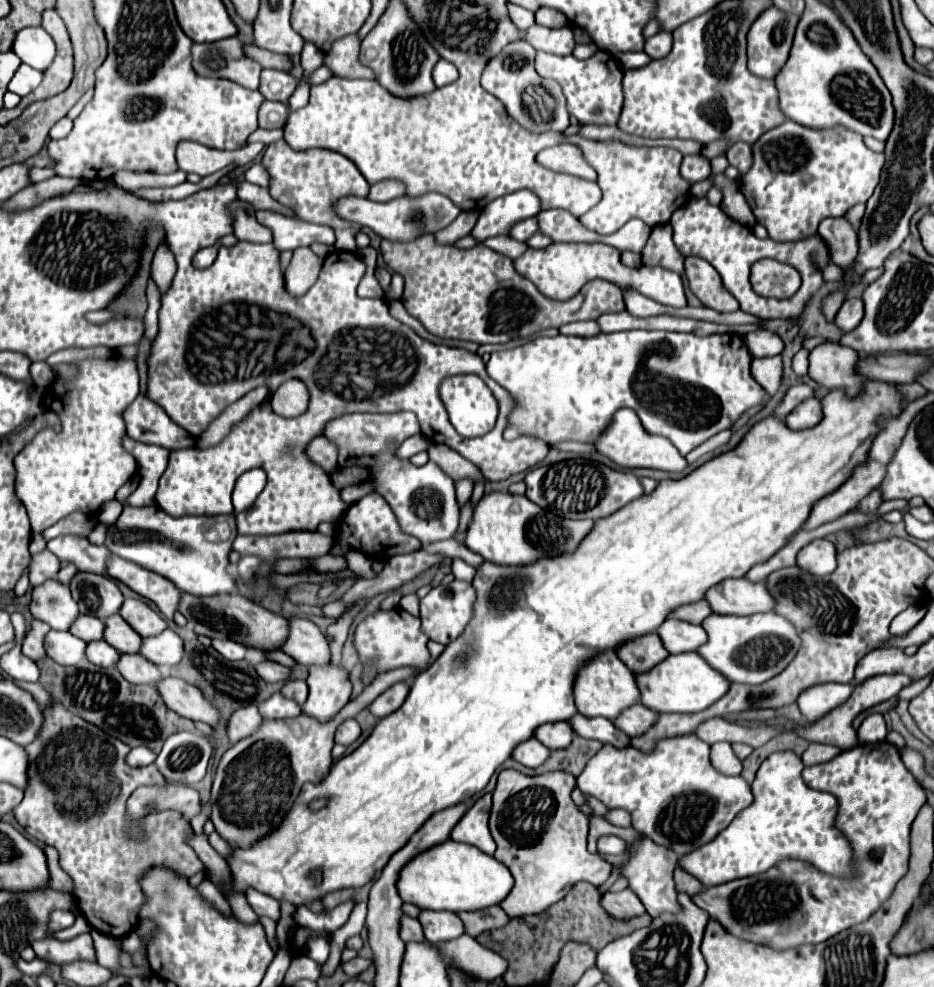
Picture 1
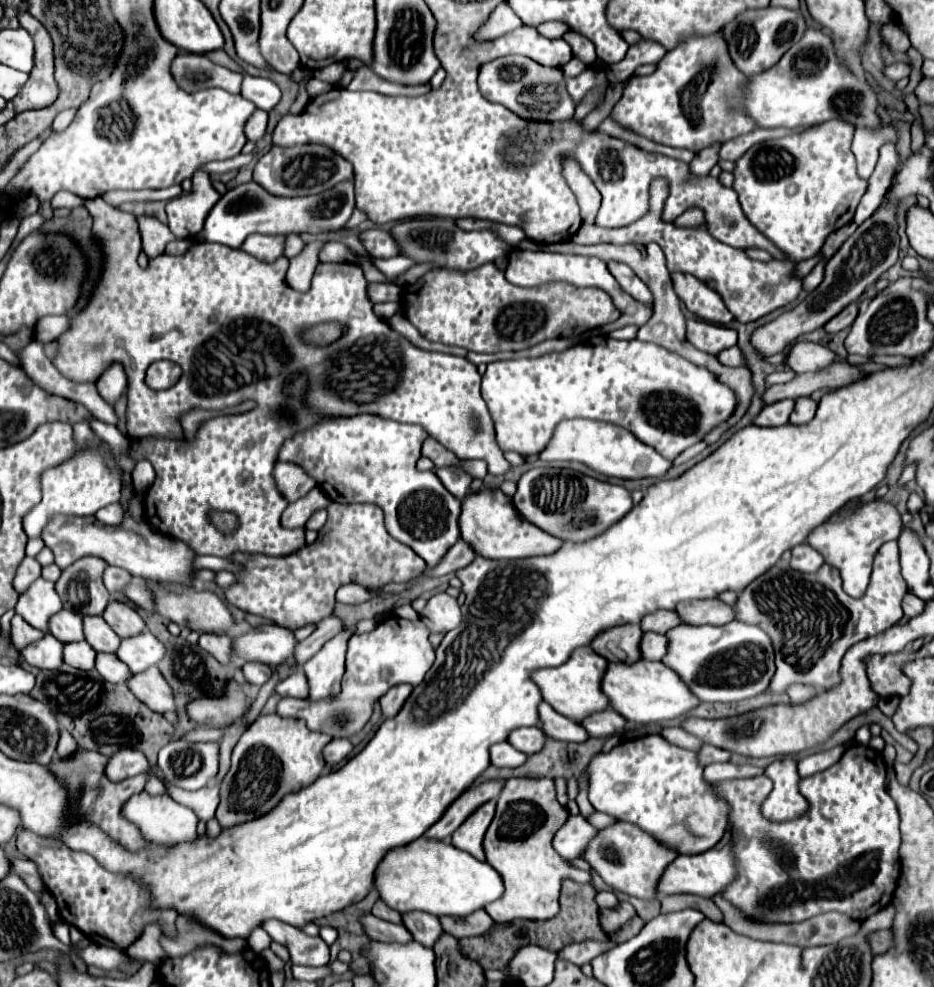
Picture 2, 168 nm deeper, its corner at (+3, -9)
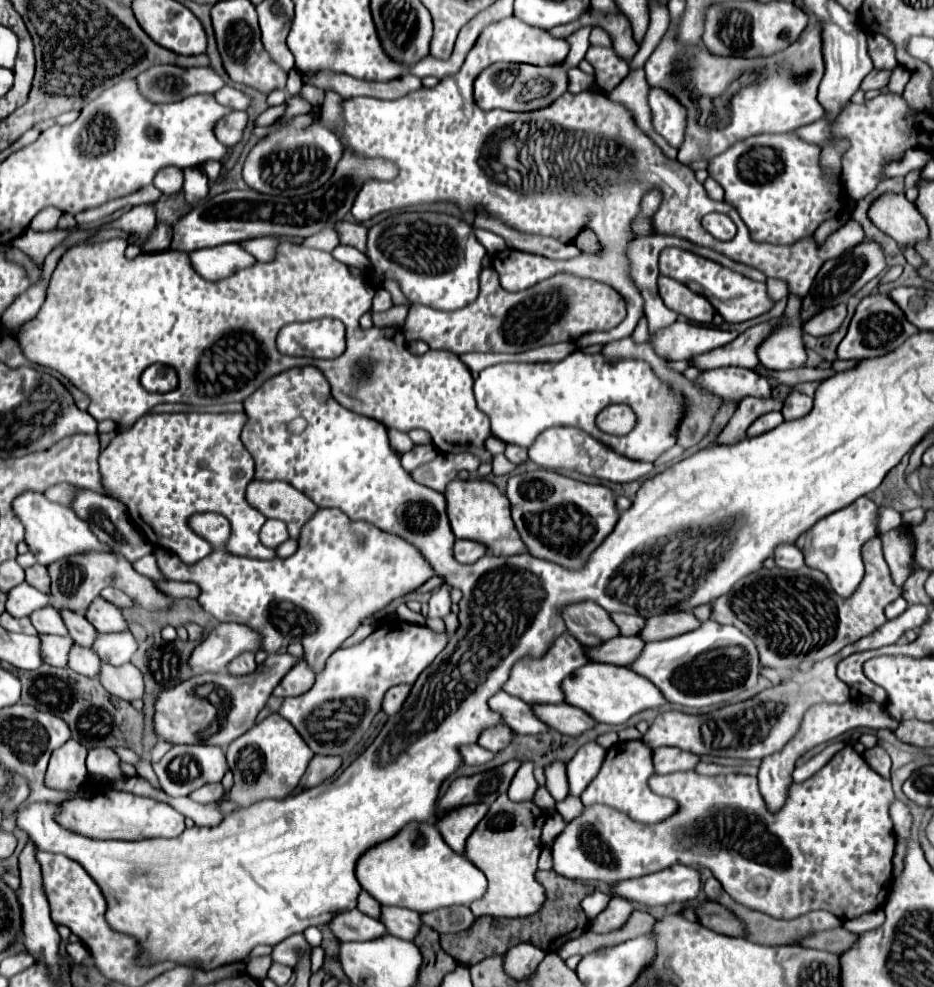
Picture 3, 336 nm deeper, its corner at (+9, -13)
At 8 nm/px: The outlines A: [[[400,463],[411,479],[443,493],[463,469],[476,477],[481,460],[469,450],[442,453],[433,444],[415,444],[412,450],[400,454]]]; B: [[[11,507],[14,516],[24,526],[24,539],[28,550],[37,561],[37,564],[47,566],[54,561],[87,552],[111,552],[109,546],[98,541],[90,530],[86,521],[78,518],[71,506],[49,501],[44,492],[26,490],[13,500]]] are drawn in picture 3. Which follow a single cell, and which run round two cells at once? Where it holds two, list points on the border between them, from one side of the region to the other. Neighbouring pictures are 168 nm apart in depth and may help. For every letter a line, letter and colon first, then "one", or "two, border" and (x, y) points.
A: two, border (439, 452), (434, 458), (416, 466), (409, 472)
B: one

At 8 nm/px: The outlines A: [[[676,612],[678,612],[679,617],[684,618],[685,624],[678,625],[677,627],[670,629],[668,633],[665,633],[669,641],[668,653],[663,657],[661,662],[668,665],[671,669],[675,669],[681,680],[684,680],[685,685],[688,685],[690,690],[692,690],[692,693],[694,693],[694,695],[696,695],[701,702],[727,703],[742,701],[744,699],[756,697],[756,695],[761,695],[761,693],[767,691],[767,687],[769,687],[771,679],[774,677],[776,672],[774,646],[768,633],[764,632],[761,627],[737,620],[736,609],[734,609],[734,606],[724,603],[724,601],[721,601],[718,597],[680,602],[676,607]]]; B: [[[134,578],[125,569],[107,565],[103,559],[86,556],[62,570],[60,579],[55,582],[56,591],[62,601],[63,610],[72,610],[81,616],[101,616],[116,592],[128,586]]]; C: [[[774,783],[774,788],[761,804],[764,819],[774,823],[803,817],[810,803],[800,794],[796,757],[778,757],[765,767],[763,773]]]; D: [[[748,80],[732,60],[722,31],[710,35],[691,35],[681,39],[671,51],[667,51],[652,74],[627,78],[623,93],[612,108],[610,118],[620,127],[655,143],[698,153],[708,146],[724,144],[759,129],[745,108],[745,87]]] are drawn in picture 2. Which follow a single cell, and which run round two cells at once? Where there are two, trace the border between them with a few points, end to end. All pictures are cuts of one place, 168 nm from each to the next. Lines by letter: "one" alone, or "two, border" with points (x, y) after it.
A: two, border (736, 620), (731, 620), (722, 625), (685, 624)
B: two, border (107, 565), (102, 571), (101, 578), (105, 588), (112, 595)
C: one
D: one

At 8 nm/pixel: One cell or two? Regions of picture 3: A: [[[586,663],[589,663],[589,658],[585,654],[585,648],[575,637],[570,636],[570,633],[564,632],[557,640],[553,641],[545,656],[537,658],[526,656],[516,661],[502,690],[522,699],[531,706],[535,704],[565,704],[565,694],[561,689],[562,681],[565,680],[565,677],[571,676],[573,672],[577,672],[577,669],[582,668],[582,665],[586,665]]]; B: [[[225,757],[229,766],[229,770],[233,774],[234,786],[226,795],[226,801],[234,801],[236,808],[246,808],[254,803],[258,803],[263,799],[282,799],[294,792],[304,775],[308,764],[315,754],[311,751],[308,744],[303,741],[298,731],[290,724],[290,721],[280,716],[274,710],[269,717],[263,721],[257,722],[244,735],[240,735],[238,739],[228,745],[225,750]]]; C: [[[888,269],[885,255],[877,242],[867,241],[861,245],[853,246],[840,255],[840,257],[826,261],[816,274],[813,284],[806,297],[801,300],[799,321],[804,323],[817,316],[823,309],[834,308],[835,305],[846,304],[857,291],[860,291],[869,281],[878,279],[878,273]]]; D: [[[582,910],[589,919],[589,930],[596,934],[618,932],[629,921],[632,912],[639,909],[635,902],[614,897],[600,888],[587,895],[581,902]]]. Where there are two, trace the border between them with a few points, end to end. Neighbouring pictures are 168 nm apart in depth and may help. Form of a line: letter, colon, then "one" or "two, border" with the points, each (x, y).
A: one
B: one
C: one
D: two, border (611, 896), (607, 905), (589, 922)

